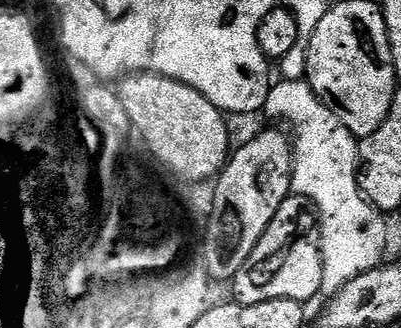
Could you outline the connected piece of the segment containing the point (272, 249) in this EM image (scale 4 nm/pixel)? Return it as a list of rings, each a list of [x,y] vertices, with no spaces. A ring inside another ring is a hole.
[[[291,193],[277,211],[264,235],[257,241],[256,247],[249,254],[249,259],[234,277],[234,298],[245,305],[257,305],[274,299],[292,299],[306,304],[307,299],[317,296],[323,289],[323,248],[319,237],[319,225],[309,201],[305,197]]]

